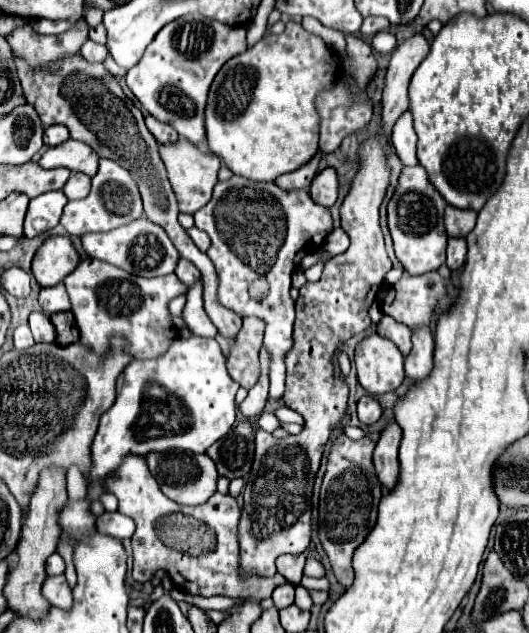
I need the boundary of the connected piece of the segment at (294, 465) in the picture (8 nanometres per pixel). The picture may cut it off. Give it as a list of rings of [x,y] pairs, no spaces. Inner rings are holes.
[[[367,141],[361,147],[361,169],[351,185],[349,195],[345,197],[341,205],[341,227],[351,237],[351,247],[331,257],[325,267],[323,275],[317,283],[307,283],[299,289],[299,299],[295,301],[297,319],[295,319],[295,331],[293,331],[293,347],[285,355],[285,367],[287,367],[287,379],[285,379],[285,403],[287,407],[295,409],[299,415],[305,417],[305,427],[299,435],[289,435],[285,439],[277,439],[267,431],[255,433],[255,461],[253,469],[249,473],[243,497],[245,505],[241,511],[239,521],[239,573],[247,579],[249,575],[275,575],[275,559],[283,553],[303,553],[311,543],[311,493],[313,493],[313,481],[315,473],[321,463],[323,447],[329,439],[331,429],[335,429],[347,407],[347,395],[349,387],[343,379],[337,379],[333,375],[331,357],[335,349],[349,337],[365,331],[371,325],[371,319],[367,315],[379,285],[383,283],[385,273],[391,269],[391,261],[387,257],[385,245],[383,245],[383,233],[379,227],[379,205],[385,197],[385,191],[389,187],[389,167],[385,163],[385,151],[377,141]]]

